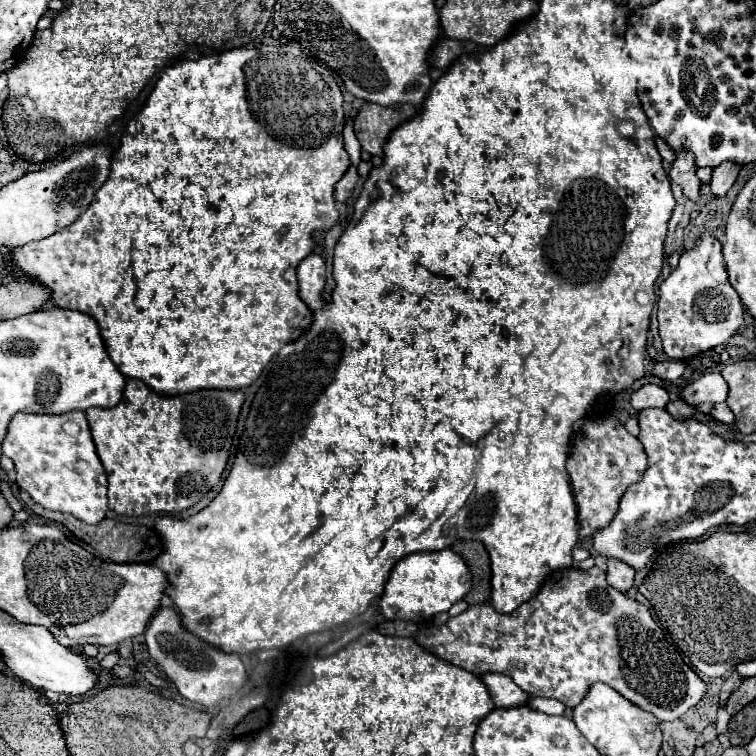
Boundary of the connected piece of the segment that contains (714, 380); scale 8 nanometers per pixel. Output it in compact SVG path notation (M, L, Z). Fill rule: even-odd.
M703 374L699 380L691 382L681 398L691 404L691 406L699 406L699 404L717 404L717 402L725 402L727 400L727 382L723 380L721 374Z

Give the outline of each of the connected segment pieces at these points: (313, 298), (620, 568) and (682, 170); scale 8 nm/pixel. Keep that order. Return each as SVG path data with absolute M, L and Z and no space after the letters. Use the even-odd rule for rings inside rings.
M311 254L297 266L299 278L299 296L307 302L311 310L319 310L325 306L323 290L325 290L325 262L321 256Z
M609 560L607 566L609 566L607 568L607 582L619 592L627 592L633 586L635 570L631 570L631 566L627 566L621 560Z
M675 152L675 160L671 162L671 168L669 168L669 178L671 178L671 182L681 186L683 198L687 198L691 202L699 202L699 198L701 198L701 180L697 176L695 156Z

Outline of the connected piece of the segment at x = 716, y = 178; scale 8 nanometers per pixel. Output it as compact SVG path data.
M723 162L713 170L713 178L711 178L711 192L715 196L725 196L727 190L733 186L739 170L743 164L739 162Z

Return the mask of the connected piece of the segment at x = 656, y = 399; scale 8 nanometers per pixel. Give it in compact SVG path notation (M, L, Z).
M645 384L639 390L631 394L631 404L635 410L645 410L645 408L665 408L669 402L669 394L665 388L657 384Z

